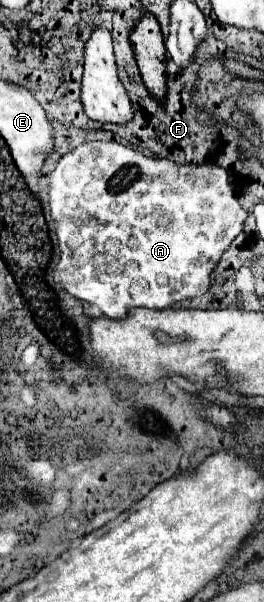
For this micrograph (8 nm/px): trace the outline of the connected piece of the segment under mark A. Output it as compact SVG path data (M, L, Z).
M84 142L76 146L72 152L60 158L52 174L48 176L48 200L50 200L50 212L56 224L56 234L60 240L60 260L54 270L54 280L72 296L76 296L82 302L88 304L98 304L102 314L106 318L124 318L126 312L134 306L144 306L144 308L168 308L174 302L192 298L192 296L202 296L210 288L210 274L214 266L218 264L222 252L228 248L228 244L242 232L242 224L248 216L246 210L238 204L234 186L230 182L230 176L224 168L214 166L214 164L200 164L200 166L188 166L188 164L176 164L172 160L154 160L148 158L128 146L122 146L118 142Z

